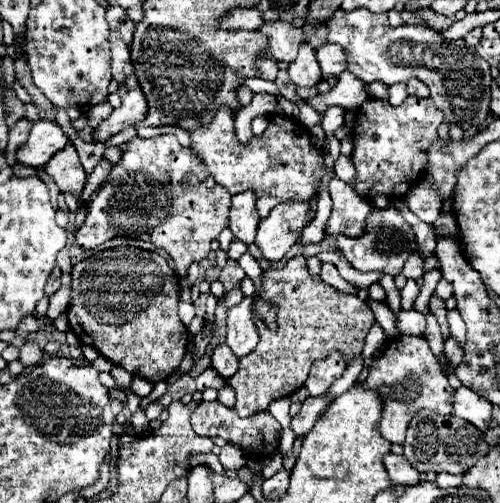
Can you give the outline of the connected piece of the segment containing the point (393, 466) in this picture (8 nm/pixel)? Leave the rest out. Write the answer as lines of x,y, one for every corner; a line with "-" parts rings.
388,453
384,457
384,467
392,479
392,485
416,485
420,479
420,473
408,465
408,459
404,455

